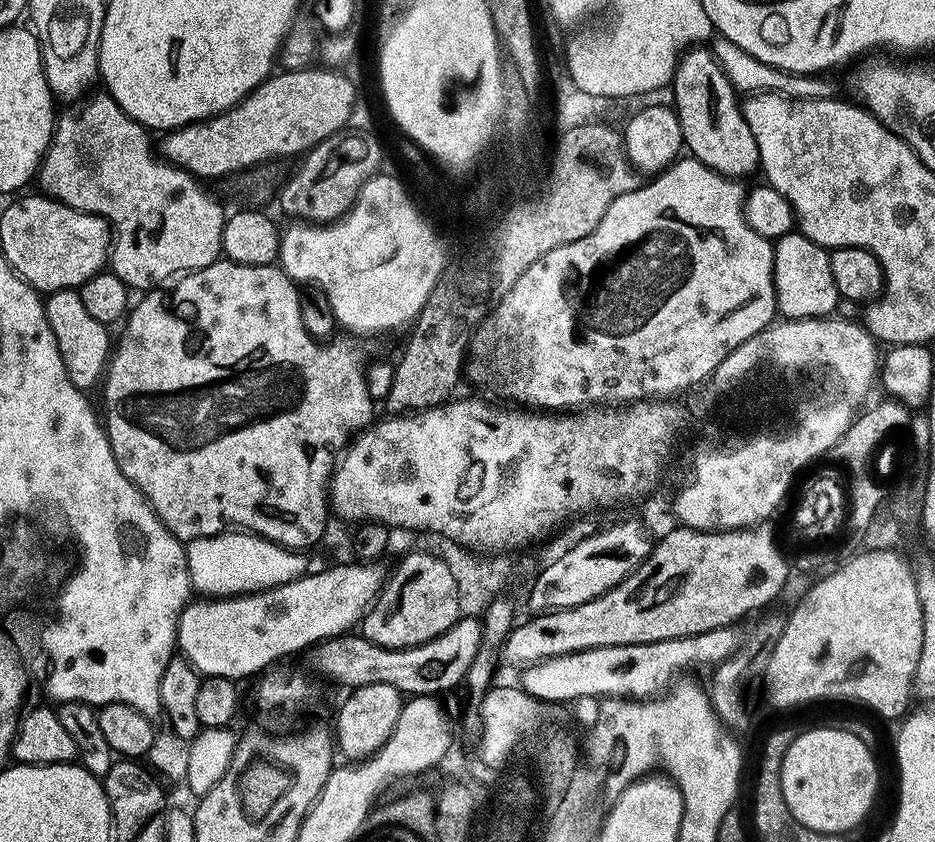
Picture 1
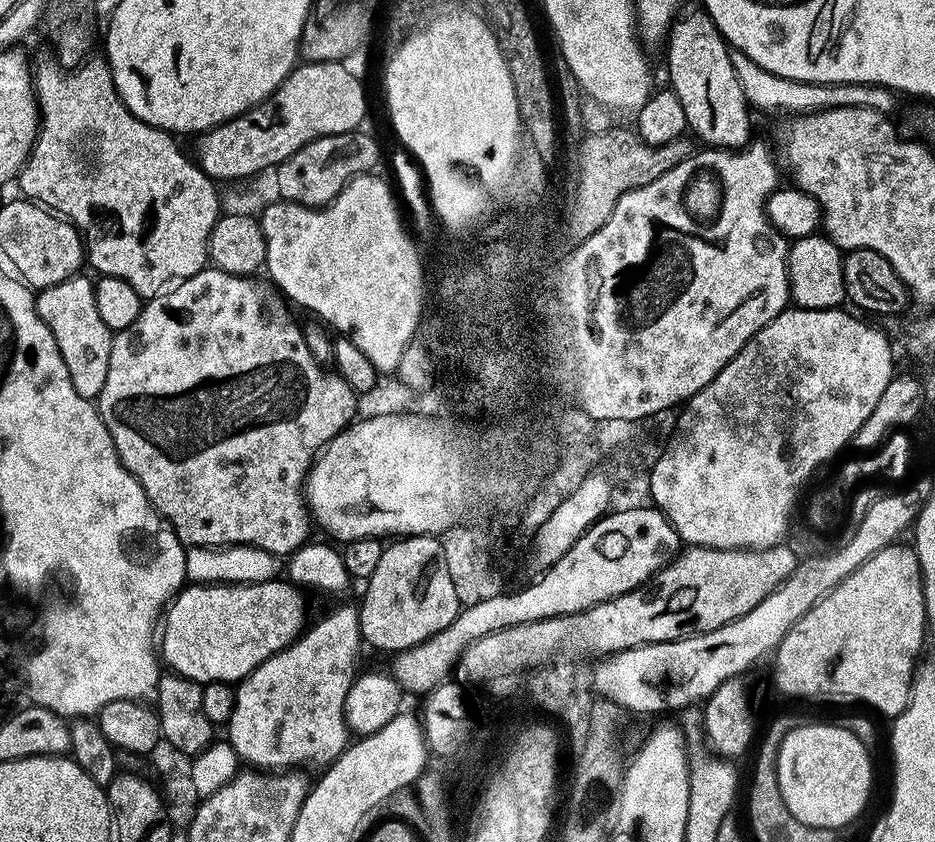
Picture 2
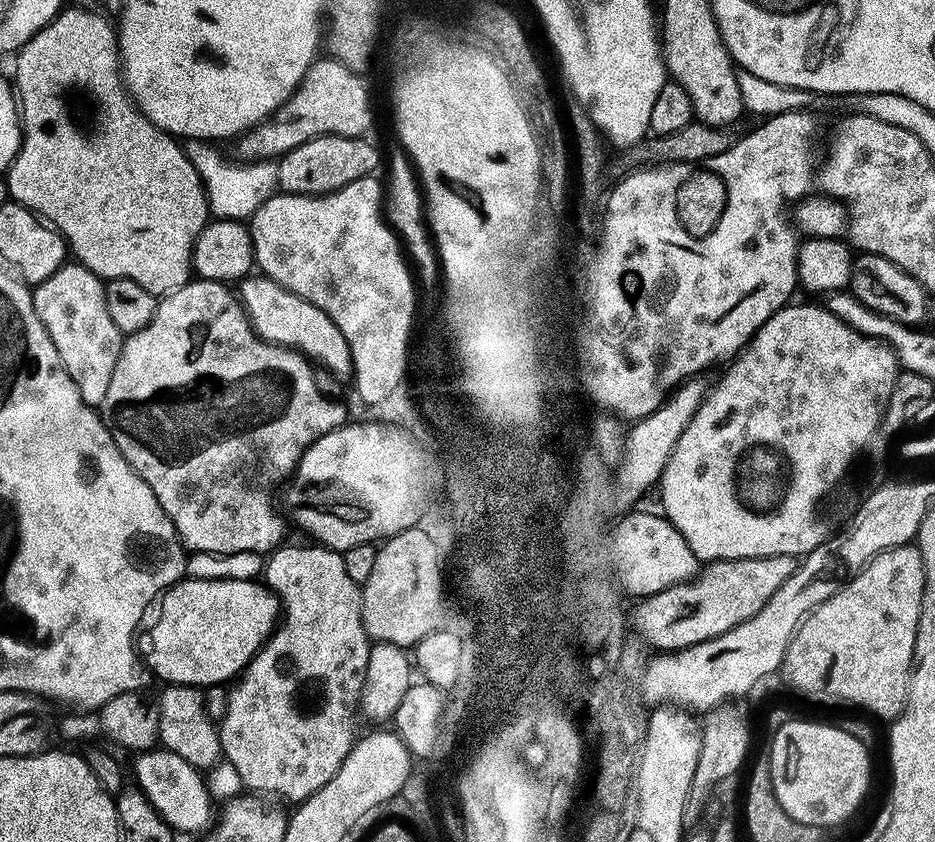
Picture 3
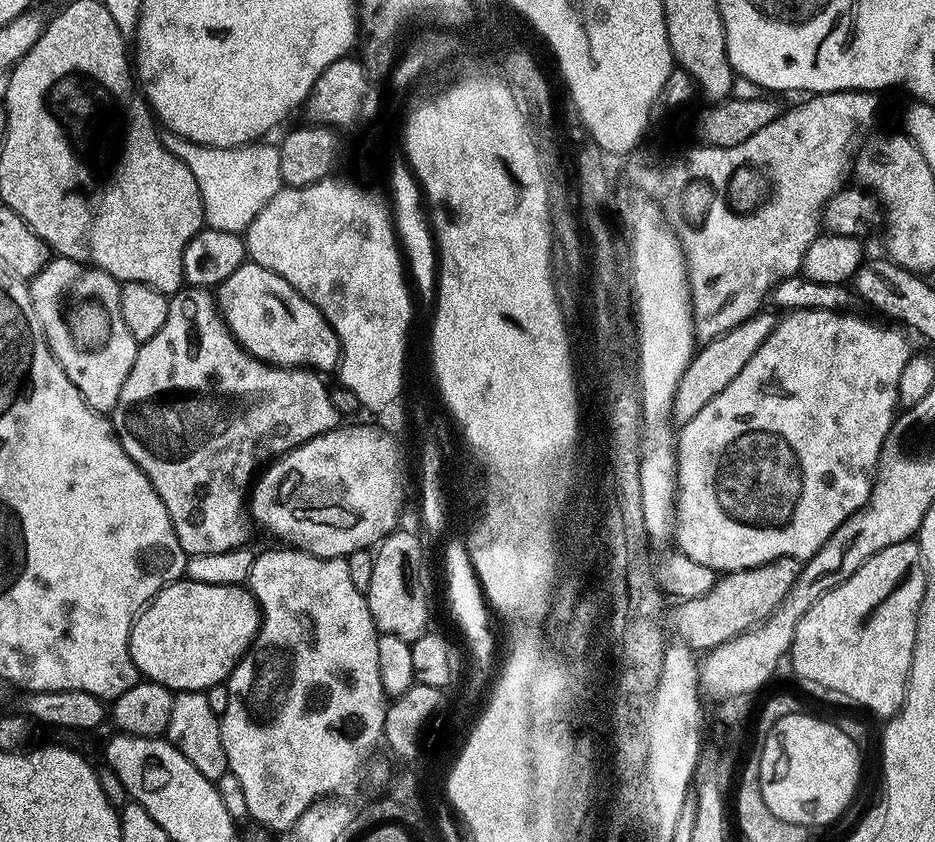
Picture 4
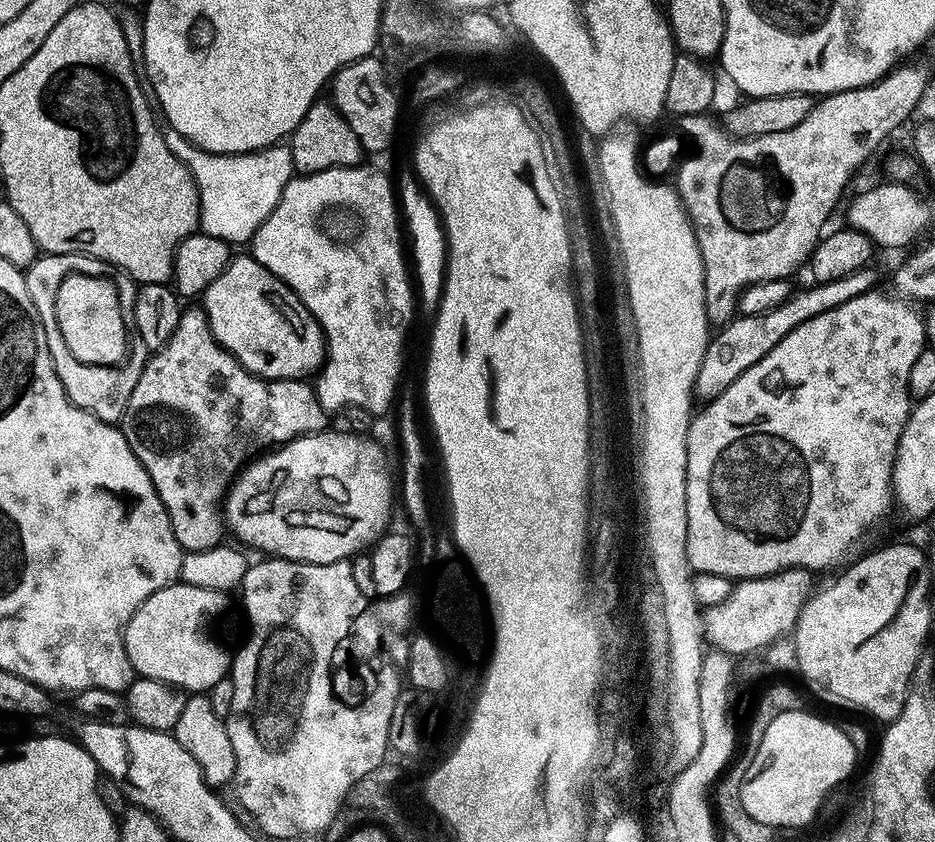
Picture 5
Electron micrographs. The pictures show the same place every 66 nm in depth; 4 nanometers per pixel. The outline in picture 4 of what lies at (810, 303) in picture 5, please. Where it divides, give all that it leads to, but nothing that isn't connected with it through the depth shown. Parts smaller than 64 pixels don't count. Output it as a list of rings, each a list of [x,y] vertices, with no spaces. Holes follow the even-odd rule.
[[[759,312],[744,323],[740,323],[734,330],[720,335],[718,339],[707,341],[692,357],[691,363],[683,372],[675,390],[675,400],[672,403],[671,419],[678,426],[694,418],[714,395],[720,394],[738,376],[743,366],[746,366],[750,358],[766,338],[776,328],[777,317],[775,315]]]

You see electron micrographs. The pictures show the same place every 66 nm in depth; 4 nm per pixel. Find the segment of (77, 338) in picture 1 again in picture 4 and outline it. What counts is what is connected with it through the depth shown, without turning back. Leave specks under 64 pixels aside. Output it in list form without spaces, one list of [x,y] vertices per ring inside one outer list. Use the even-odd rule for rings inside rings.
[[[56,256],[49,259],[47,266],[33,276],[28,285],[31,302],[34,303],[39,321],[42,322],[47,344],[54,356],[58,358],[59,365],[92,409],[101,414],[109,413],[117,404],[122,383],[133,368],[140,345],[121,318],[121,281],[114,279],[108,271],[101,268]],[[72,297],[80,299],[103,297],[103,300],[108,303],[113,319],[113,334],[102,348],[87,350],[78,344],[66,317],[66,305]]]

